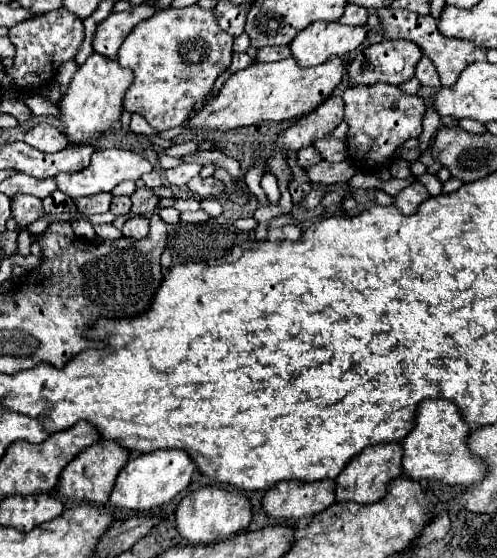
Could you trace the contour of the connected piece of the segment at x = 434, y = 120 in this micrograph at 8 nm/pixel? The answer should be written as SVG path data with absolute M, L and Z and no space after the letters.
M427 107L425 117L423 117L423 133L421 133L421 137L419 137L419 149L421 149L421 151L427 149L431 137L433 137L435 131L439 129L439 125L441 125L439 113L435 113L435 107Z

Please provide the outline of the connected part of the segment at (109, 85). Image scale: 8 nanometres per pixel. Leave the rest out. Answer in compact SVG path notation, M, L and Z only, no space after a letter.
M91 53L87 61L77 67L67 93L59 103L59 121L71 143L93 143L97 137L101 137L101 133L111 129L111 123L115 123L123 113L123 97L131 81L131 69L121 67L115 59L103 57L99 53Z

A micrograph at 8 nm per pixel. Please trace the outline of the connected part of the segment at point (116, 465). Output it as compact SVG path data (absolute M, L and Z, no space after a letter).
M99 439L97 443L89 445L79 453L65 469L63 477L59 481L59 493L77 501L89 501L89 503L107 503L107 497L111 495L111 489L115 485L115 477L123 469L123 465L129 461L131 451L123 447L121 443L113 439Z

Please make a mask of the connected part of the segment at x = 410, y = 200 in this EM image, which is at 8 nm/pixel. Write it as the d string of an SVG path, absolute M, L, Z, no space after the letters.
M415 181L395 197L395 207L405 215L413 215L425 199L429 199L429 191L425 189L423 183Z

